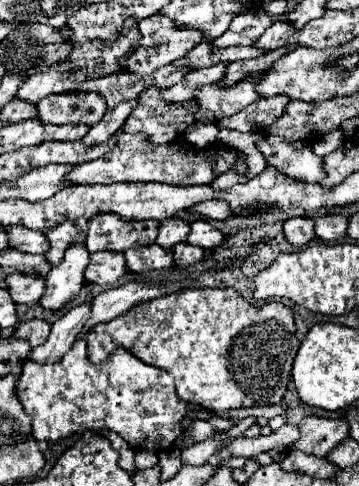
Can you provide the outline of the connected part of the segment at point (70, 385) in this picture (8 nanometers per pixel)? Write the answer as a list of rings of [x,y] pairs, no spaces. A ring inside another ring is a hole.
[[[84,337],[82,340],[77,340],[73,348],[57,364],[35,364],[35,362],[23,364],[23,372],[17,380],[17,396],[25,412],[33,418],[35,440],[57,442],[57,440],[69,438],[71,434],[81,434],[85,430],[99,432],[107,428],[117,432],[135,450],[163,452],[173,448],[177,438],[185,432],[183,420],[187,418],[187,404],[179,400],[171,374],[161,368],[143,364],[141,360],[137,360],[133,354],[129,354],[123,348],[115,350],[109,362],[95,366],[89,362],[87,350],[87,340]]]

